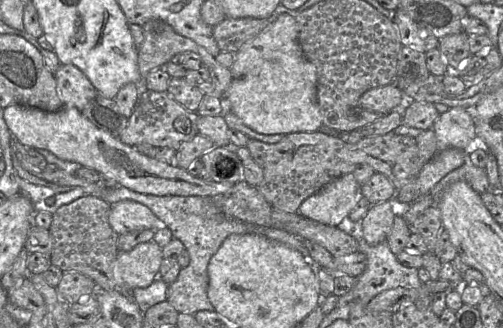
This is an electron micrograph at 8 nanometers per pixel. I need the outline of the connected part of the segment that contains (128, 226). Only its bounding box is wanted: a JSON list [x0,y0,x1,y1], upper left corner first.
[109,200,162,235]

